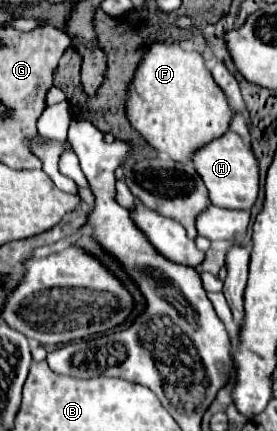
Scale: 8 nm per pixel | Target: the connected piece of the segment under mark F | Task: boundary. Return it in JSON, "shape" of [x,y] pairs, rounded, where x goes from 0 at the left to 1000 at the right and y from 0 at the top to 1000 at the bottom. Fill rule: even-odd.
{"shape":[[[625,93],[545,102],[545,111],[531,111],[531,121],[516,125],[516,139],[502,139],[487,176],[466,195],[451,265],[473,292],[531,325],[531,334],[545,334],[567,353],[610,357],[625,371],[682,371],[704,343],[798,316],[841,274],[805,213],[791,209],[791,200],[776,200],[762,167],[733,153],[726,125],[661,116]]]}

